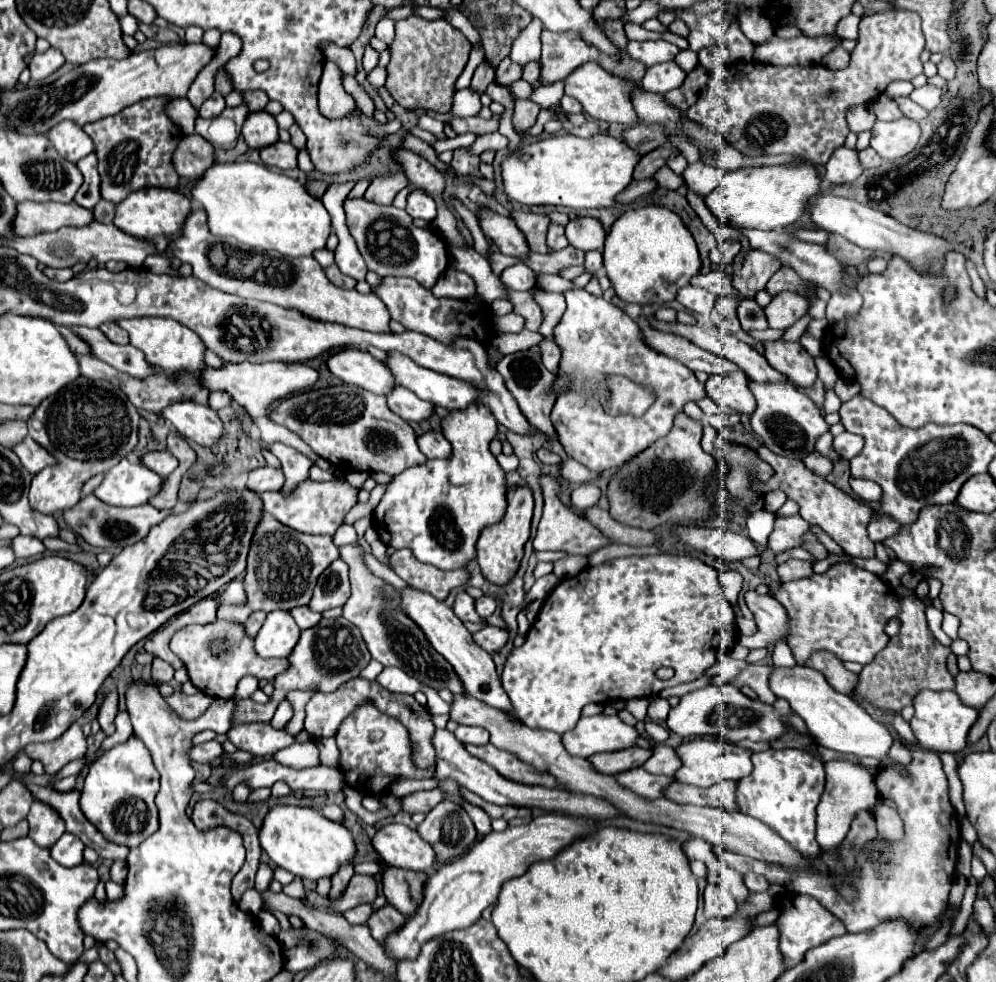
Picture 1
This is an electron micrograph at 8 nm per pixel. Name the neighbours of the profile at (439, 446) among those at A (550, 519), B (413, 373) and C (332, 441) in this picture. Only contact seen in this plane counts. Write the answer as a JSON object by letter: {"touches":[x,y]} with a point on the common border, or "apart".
{"A":"apart","B":"apart","C":{"touches":[420,449]}}

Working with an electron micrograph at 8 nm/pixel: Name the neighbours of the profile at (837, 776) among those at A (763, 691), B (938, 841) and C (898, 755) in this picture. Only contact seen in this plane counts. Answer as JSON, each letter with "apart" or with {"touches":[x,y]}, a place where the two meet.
{"A":"apart","B":{"touches":[876,786]},"C":"apart"}

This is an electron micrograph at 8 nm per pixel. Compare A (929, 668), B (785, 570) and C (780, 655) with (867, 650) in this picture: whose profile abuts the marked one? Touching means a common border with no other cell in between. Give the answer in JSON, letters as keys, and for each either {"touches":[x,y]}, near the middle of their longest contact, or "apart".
{"A":{"touches":[879,652]},"B":{"touches":[796,579]},"C":{"touches":[791,652]}}

